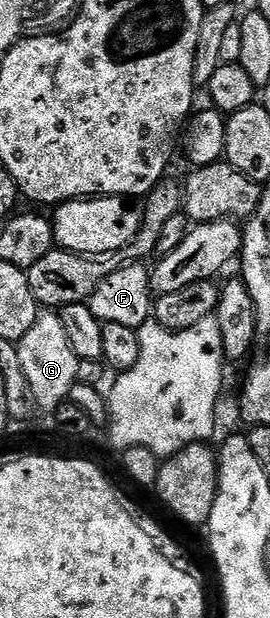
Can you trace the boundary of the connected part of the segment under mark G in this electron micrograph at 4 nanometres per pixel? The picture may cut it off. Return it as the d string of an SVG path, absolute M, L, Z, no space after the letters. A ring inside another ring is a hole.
M38 314L35 325L27 329L25 336L17 343L17 348L19 361L23 365L23 377L27 377L30 399L46 413L56 411L60 403L68 400L79 373L79 360L75 349L71 349L71 341L67 341L60 314Z

